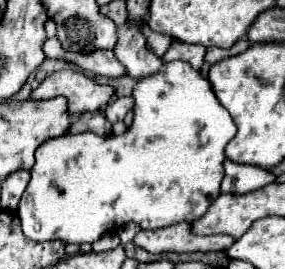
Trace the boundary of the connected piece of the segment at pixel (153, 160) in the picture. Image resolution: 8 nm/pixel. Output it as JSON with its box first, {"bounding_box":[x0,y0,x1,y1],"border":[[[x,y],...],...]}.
{"bounding_box":[18,61,236,243],"border":[[[172,61],[172,63],[164,63],[162,69],[158,73],[154,73],[152,77],[146,77],[146,79],[140,79],[132,91],[132,97],[134,97],[134,121],[132,125],[128,127],[128,131],[124,135],[96,135],[96,133],[80,133],[80,135],[62,135],[58,139],[50,139],[46,143],[42,143],[38,149],[36,149],[36,165],[32,167],[32,179],[26,187],[26,193],[22,195],[20,199],[20,205],[18,205],[18,217],[20,217],[20,223],[22,223],[22,233],[32,239],[32,241],[52,241],[52,239],[60,239],[64,243],[94,243],[98,241],[104,233],[108,231],[116,231],[120,229],[122,225],[126,225],[128,221],[134,221],[138,223],[142,229],[162,229],[162,227],[168,227],[168,225],[174,225],[174,223],[190,223],[198,217],[202,217],[210,203],[214,201],[214,197],[220,195],[220,183],[222,183],[222,177],[224,177],[224,147],[228,145],[228,141],[236,135],[236,125],[230,117],[230,113],[218,103],[208,79],[204,79],[196,69],[192,69],[190,65],[186,65],[186,61]]]}

